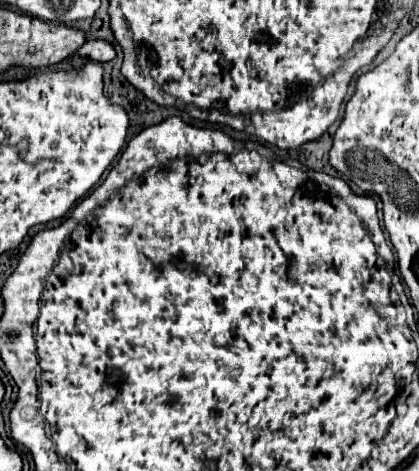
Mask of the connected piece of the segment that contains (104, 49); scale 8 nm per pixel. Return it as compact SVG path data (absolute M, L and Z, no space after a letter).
M96 38L96 40L86 40L84 46L80 46L78 54L86 60L94 60L94 62L108 62L116 56L114 46L108 40Z

